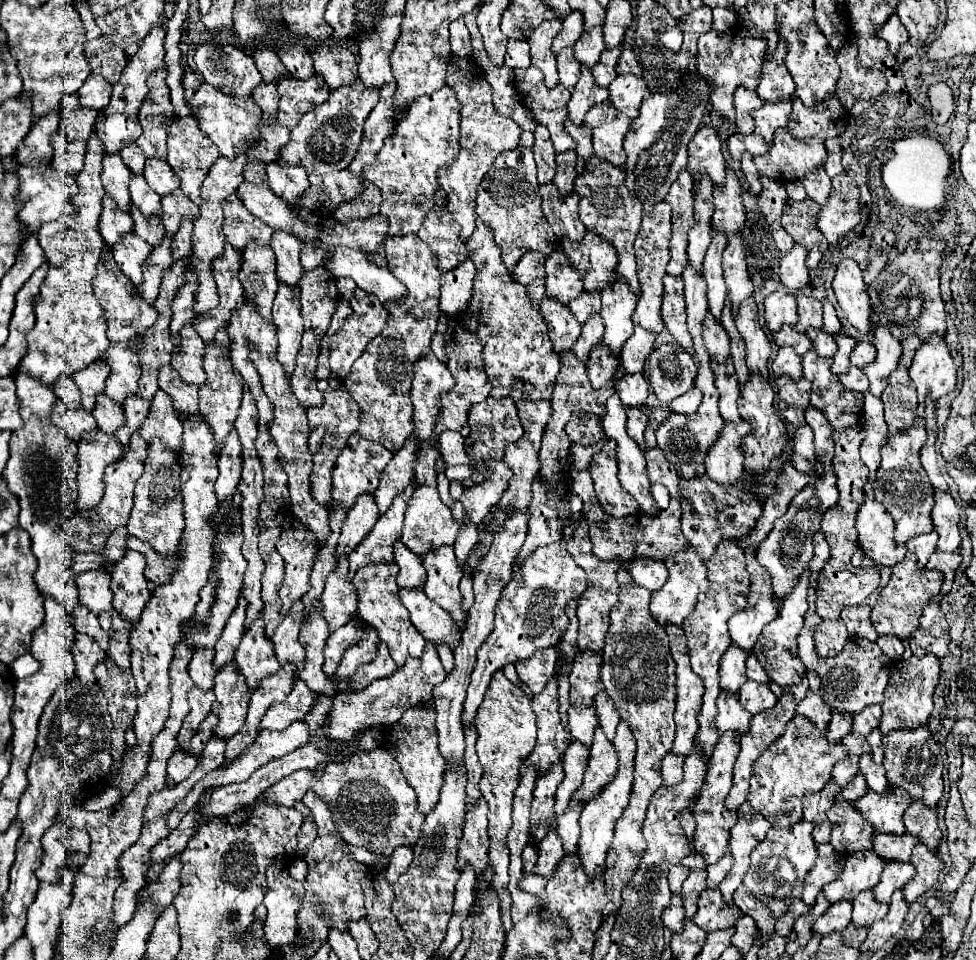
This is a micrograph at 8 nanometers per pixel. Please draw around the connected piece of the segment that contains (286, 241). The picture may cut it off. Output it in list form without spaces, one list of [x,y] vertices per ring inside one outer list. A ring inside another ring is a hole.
[[[276,230],[270,240],[270,248],[276,254],[276,276],[278,282],[286,286],[298,286],[304,270],[300,266],[300,248],[298,238],[294,234],[286,234]]]

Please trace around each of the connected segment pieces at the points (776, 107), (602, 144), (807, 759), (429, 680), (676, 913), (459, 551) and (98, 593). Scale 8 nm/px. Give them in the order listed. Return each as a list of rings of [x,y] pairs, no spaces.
[[[784,100],[780,104],[764,104],[760,110],[752,114],[756,124],[756,134],[762,134],[768,144],[772,144],[772,134],[776,128],[788,126],[788,118],[792,112],[790,100]]]
[[[606,100],[588,110],[584,124],[592,128],[594,156],[610,162],[612,166],[624,166],[626,152],[622,148],[622,140],[632,120],[618,112],[610,100]]]
[[[794,716],[788,722],[784,734],[760,754],[758,762],[754,762],[748,800],[752,808],[772,824],[772,828],[792,826],[794,822],[802,820],[804,794],[822,790],[830,780],[832,768],[842,758],[846,758],[844,746],[830,748],[826,736],[820,730],[816,730],[806,718]]]
[[[428,642],[420,658],[408,658],[406,664],[392,676],[380,678],[378,682],[372,682],[370,686],[356,692],[336,692],[334,706],[330,708],[330,718],[326,718],[326,726],[322,726],[322,734],[326,734],[330,740],[350,740],[354,732],[366,726],[394,724],[408,708],[430,700],[432,688],[442,682],[442,678],[446,678],[446,672],[440,664],[434,644]]]
[[[672,894],[672,904],[662,912],[662,920],[664,920],[666,928],[670,928],[672,932],[680,932],[682,930],[682,922],[684,922],[682,894]]]
[[[468,522],[468,530],[464,530],[464,534],[460,534],[458,540],[454,542],[456,559],[462,568],[464,568],[468,554],[470,554],[470,550],[472,550],[474,542],[476,542],[476,536],[478,536],[478,528],[476,528],[476,526],[470,526],[470,522]]]
[[[90,570],[76,576],[78,586],[78,600],[82,606],[92,610],[94,614],[102,614],[106,610],[114,610],[112,606],[112,590],[110,590],[110,576],[104,570]]]

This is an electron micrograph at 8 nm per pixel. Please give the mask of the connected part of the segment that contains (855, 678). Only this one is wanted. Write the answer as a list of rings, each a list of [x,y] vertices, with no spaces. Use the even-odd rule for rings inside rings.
[[[816,612],[806,614],[806,624],[798,636],[798,656],[802,664],[814,672],[818,672],[822,682],[822,698],[830,706],[830,710],[842,710],[842,714],[858,714],[866,706],[880,704],[884,688],[890,678],[890,658],[872,642],[866,640],[866,646],[846,646],[842,650],[842,656],[834,658],[822,658],[814,650],[814,626],[820,622],[820,616]]]

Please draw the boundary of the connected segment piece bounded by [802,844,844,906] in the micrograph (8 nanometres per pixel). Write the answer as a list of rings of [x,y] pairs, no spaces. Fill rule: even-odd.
[[[818,844],[818,860],[814,868],[806,874],[806,884],[802,894],[806,906],[814,906],[822,886],[834,882],[842,872],[842,866],[844,866],[844,858],[830,844]]]

